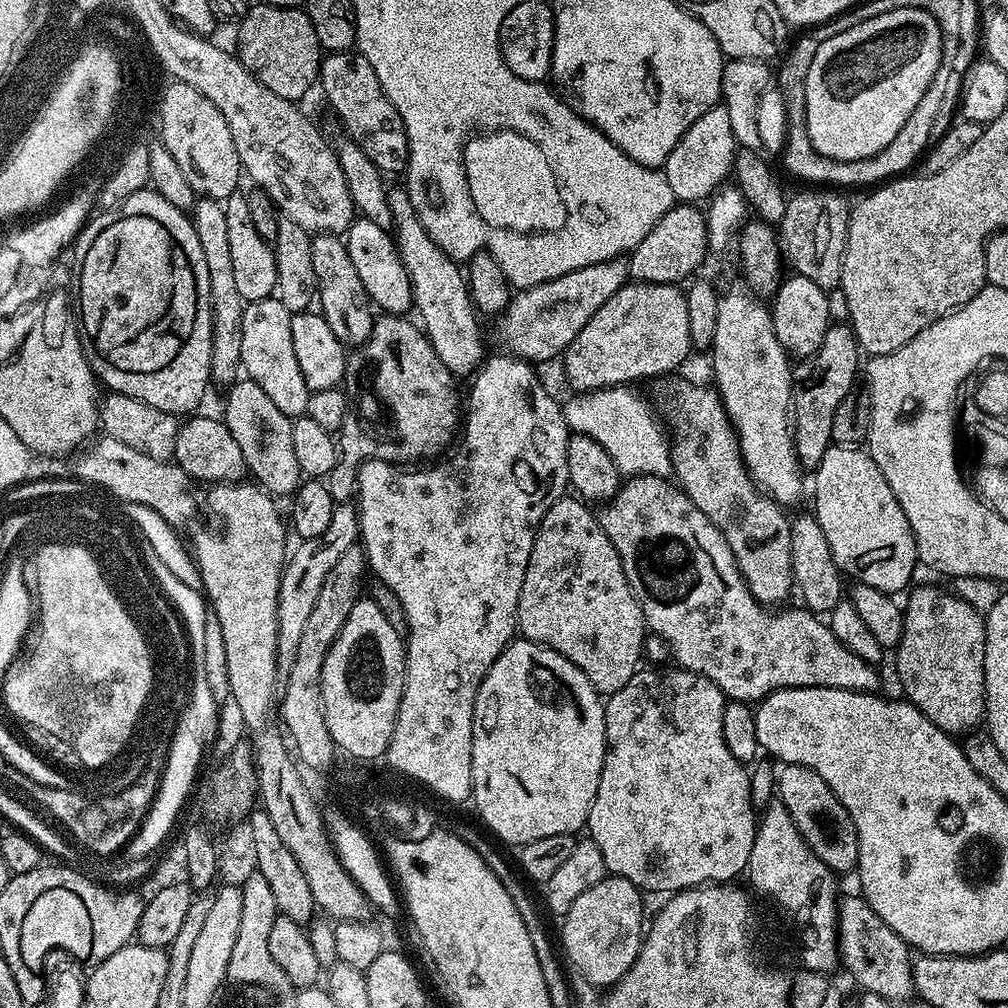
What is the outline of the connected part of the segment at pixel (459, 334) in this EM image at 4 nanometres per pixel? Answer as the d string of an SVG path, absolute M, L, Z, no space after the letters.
M389 187L387 191L396 253L408 271L414 312L420 315L422 331L434 346L438 358L442 358L442 366L449 368L453 377L471 377L485 359L486 351L480 341L480 326L476 322L478 313L468 292L465 273L461 265L436 244L430 234L426 234L407 191L403 187Z

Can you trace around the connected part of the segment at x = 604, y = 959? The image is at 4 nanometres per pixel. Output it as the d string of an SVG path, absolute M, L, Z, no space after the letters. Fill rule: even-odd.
M611 874L598 886L590 886L586 894L574 898L574 906L562 918L560 940L569 962L586 983L597 984L604 990L632 969L646 931L643 898L634 882Z

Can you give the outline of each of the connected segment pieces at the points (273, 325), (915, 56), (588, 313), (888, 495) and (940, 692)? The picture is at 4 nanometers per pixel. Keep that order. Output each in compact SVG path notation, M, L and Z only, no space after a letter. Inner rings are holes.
M274 298L245 303L242 314L241 365L243 375L247 379L253 380L258 386L262 386L262 390L268 395L270 402L274 402L274 406L278 406L278 410L282 410L282 414L286 414L289 418L305 415L309 393L306 378L302 378L302 369L299 368L298 358L294 355L294 342L290 338L292 317L293 313L288 312L286 306L282 306L282 302L278 302Z
M921 8L886 10L874 18L826 38L810 62L810 74L806 74L806 130L814 150L831 160L854 162L886 150L898 130L906 126L906 118L914 114L922 94L931 86L932 79L944 62L943 34L933 16Z
M617 258L582 266L582 270L574 270L533 288L517 291L502 313L504 321L500 324L500 332L508 347L505 349L529 362L563 357L570 342L578 338L578 330L594 318L598 306L602 306L602 302L609 300L629 280L627 259Z
M830 446L814 476L814 515L841 573L848 578L853 576L851 579L857 584L874 586L874 590L903 593L913 583L912 571L918 568L916 543L910 522L906 522L906 514L902 514L902 506L898 506L898 498L894 498L894 490L890 490L882 470L859 447Z
M916 588L907 593L908 604L903 605L904 629L894 650L896 676L904 687L903 695L934 726L949 734L968 734L981 727L984 711L984 629L985 617L958 594L947 596L940 588Z

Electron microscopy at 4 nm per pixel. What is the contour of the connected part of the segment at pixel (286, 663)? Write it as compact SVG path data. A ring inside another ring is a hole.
M337 503L332 510L330 526L318 534L318 538L300 540L297 548L291 549L287 557L284 573L280 579L280 597L278 600L278 642L276 643L276 667L286 674L294 662L294 654L298 650L298 641L302 638L302 629L314 611L314 602L318 602L318 593L322 590L322 582L326 582L326 574L334 570L338 558L350 546L358 543L360 538L360 514L355 503Z

